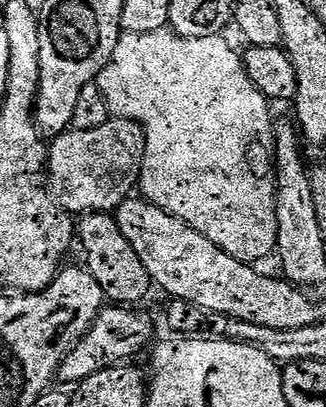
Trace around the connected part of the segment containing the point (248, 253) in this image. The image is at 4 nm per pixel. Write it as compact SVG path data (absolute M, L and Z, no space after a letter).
M172 29L154 31L144 35L132 31L120 34L117 49L113 49L111 63L105 65L105 69L99 74L97 91L102 102L103 99L107 102L107 107L111 110L112 116L120 119L133 119L136 123L143 124L143 131L147 134L147 144L145 145L145 157L138 182L142 198L153 205L157 205L162 211L168 211L170 215L177 217L182 223L188 223L190 227L197 229L197 233L201 233L206 239L213 241L213 245L217 245L233 258L240 259L242 263L250 264L255 261L251 259L263 259L270 251L271 254L273 251L273 228L277 221L274 188L275 124L273 114L271 115L272 104L262 92L255 88L253 81L247 76L247 70L243 68L240 52L238 50L235 52L223 38L222 34L215 34L190 39L187 36L177 34Z

